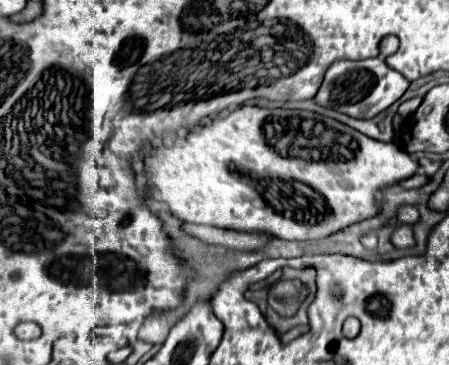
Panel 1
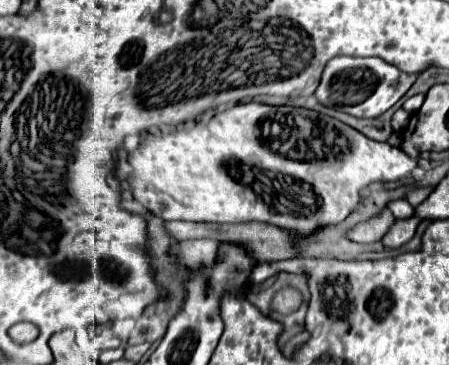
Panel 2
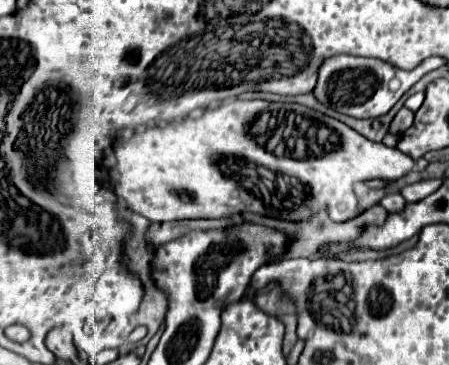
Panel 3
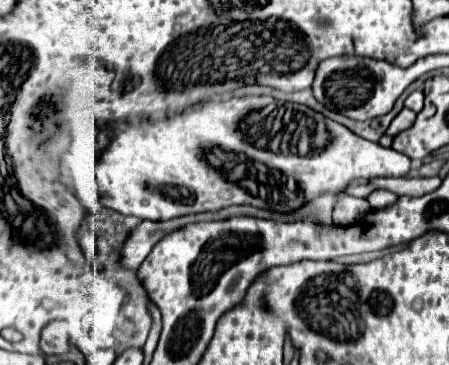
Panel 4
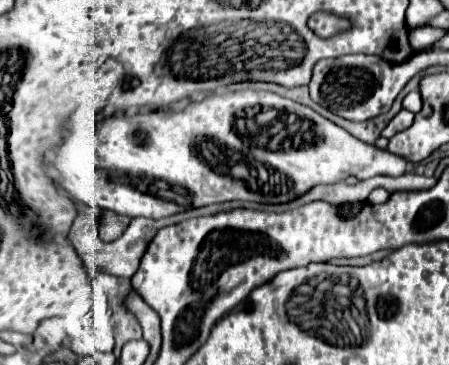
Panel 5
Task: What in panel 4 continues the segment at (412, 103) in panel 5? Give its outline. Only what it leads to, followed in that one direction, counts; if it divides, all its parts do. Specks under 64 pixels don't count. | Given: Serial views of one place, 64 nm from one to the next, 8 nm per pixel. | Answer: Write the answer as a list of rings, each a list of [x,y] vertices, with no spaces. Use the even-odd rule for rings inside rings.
[[[414,91],[408,98],[406,98],[406,102],[404,102],[404,106],[406,108],[410,108],[410,110],[414,110],[414,112],[420,112],[423,108],[424,103],[424,94],[422,91]]]

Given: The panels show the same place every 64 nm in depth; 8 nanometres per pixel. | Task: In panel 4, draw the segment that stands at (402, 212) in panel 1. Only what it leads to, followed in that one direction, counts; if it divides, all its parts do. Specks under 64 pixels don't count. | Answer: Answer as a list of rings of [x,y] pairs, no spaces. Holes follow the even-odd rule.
[[[374,190],[372,194],[368,196],[368,202],[374,210],[380,210],[380,208],[388,208],[392,204],[396,204],[398,200],[398,194],[394,192],[388,192],[388,190]]]

